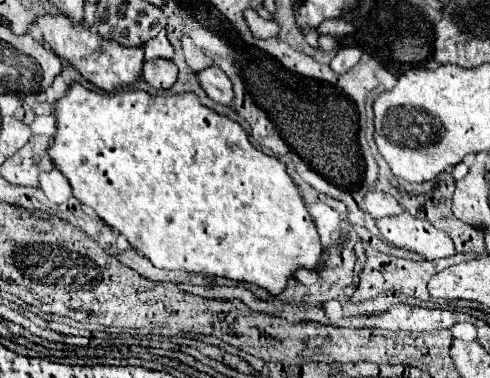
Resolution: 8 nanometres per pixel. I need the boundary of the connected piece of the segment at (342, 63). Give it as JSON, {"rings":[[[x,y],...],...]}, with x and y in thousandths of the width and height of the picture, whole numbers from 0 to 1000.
{"rings":[[[702,122],[702,127],[694,127],[682,143],[682,153],[673,164],[673,180],[682,190],[706,190],[735,159],[735,148],[739,148],[739,127],[731,127],[731,122]]]}

